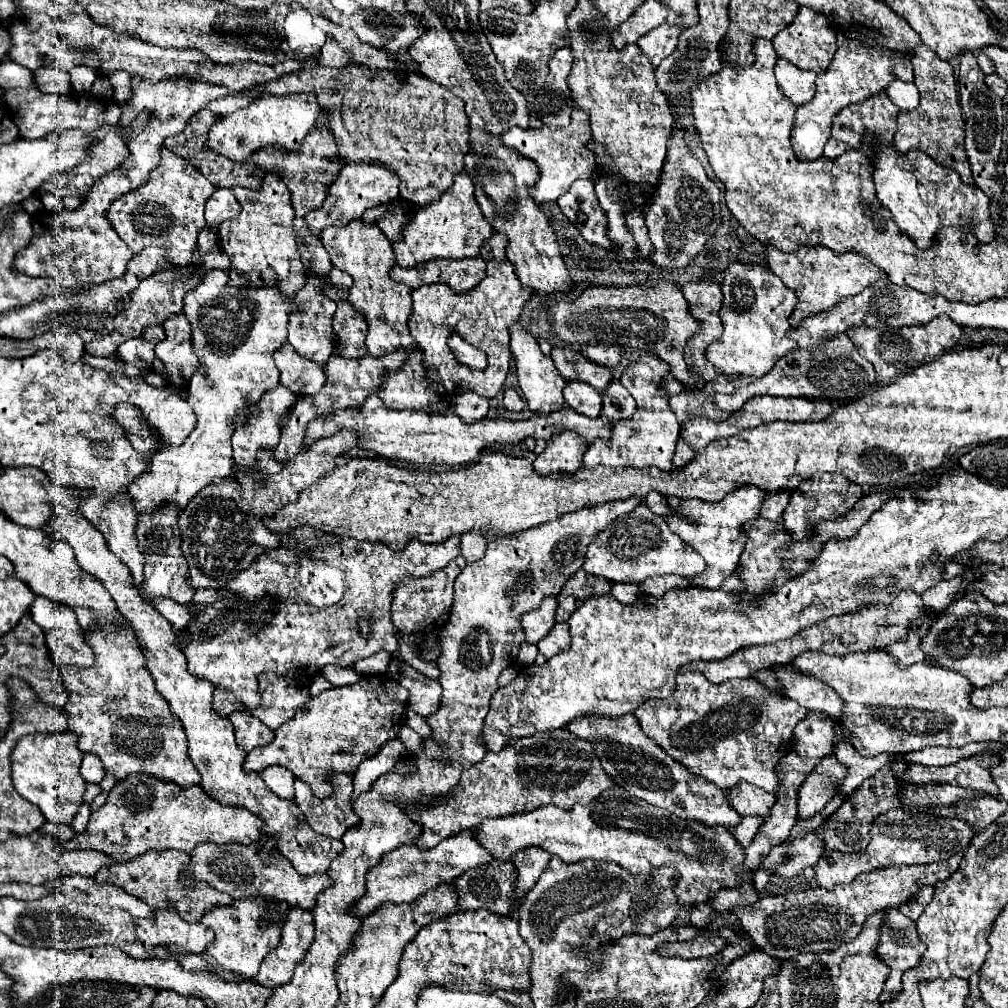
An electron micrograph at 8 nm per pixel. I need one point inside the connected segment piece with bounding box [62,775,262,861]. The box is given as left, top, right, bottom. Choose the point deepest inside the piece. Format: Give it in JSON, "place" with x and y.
{"place":[141,814]}

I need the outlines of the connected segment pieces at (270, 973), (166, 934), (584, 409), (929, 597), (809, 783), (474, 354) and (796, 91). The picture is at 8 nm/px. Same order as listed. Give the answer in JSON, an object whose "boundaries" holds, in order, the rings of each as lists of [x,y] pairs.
{"boundaries":[[[[296,907],[290,909],[282,927],[280,943],[274,951],[270,951],[270,955],[266,955],[256,981],[272,989],[286,983],[292,977],[294,967],[306,957],[306,951],[312,941],[314,941],[312,913]]],[[[154,909],[154,919],[134,919],[136,935],[152,951],[162,945],[174,955],[204,955],[214,933],[202,923],[186,923],[172,909]]],[[[568,383],[564,389],[564,399],[568,407],[574,407],[574,411],[586,415],[586,417],[598,417],[602,409],[602,395],[594,391],[594,387],[586,387],[586,383]]],[[[954,577],[950,581],[938,581],[932,589],[928,589],[922,595],[922,601],[926,607],[932,607],[934,611],[944,611],[952,601],[954,595],[960,591],[960,577]]],[[[834,755],[824,757],[798,791],[798,819],[808,819],[820,813],[834,797],[838,781],[844,777],[846,767],[842,767]]],[[[456,331],[448,339],[448,347],[456,355],[458,363],[468,365],[470,369],[486,369],[488,367],[486,353],[480,351],[480,349],[476,349],[476,347],[472,347],[470,343],[466,343]]],[[[778,59],[776,63],[776,79],[778,85],[782,87],[784,95],[790,97],[790,101],[794,105],[802,105],[808,103],[814,97],[814,81],[816,81],[816,73],[814,71],[802,71],[796,65],[792,65],[786,59]]]]}

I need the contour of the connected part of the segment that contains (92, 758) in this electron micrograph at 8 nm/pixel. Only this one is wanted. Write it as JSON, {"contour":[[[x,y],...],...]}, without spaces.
{"contour":[[[84,755],[80,773],[82,773],[82,777],[84,777],[86,783],[98,783],[98,781],[102,781],[104,771],[102,771],[100,759],[96,755]]]}

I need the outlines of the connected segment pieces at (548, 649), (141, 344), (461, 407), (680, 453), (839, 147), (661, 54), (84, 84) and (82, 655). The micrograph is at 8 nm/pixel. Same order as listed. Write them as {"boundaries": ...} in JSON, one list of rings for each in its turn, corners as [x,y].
{"boundaries":[[[[556,623],[550,631],[550,635],[546,635],[546,639],[542,639],[538,643],[538,651],[550,659],[552,655],[558,655],[562,651],[570,649],[570,635],[568,635],[568,625],[566,623]]],[[[132,339],[128,343],[122,343],[118,347],[118,353],[126,363],[142,369],[150,369],[150,363],[154,363],[154,345],[146,339]]],[[[466,391],[456,399],[454,411],[462,417],[464,423],[474,423],[478,419],[484,419],[490,409],[490,401],[474,391]]],[[[680,441],[680,443],[676,445],[676,453],[674,453],[672,465],[674,465],[674,469],[680,469],[680,467],[684,467],[686,463],[690,463],[694,457],[696,457],[696,451],[694,451],[690,445],[686,445],[684,441]]],[[[830,139],[830,141],[826,143],[826,147],[824,147],[824,157],[836,159],[836,157],[840,157],[846,149],[848,149],[848,147],[846,147],[844,143],[838,143],[836,139]]],[[[660,25],[654,31],[650,31],[646,37],[638,39],[638,47],[644,51],[644,55],[650,59],[650,63],[654,67],[660,65],[662,59],[666,59],[678,45],[678,37],[680,37],[682,29],[676,25]]],[[[78,65],[70,71],[70,79],[72,79],[72,87],[78,91],[78,93],[88,93],[94,79],[96,79],[96,71],[92,71],[90,67],[84,67],[84,65]]],[[[36,597],[36,601],[30,607],[32,619],[36,625],[40,625],[46,633],[46,645],[48,645],[48,655],[50,659],[58,665],[74,665],[74,667],[92,667],[94,665],[94,653],[88,647],[82,629],[78,627],[76,615],[74,611],[70,611],[66,605],[58,605],[58,603],[50,603],[50,599],[42,599]]]]}

